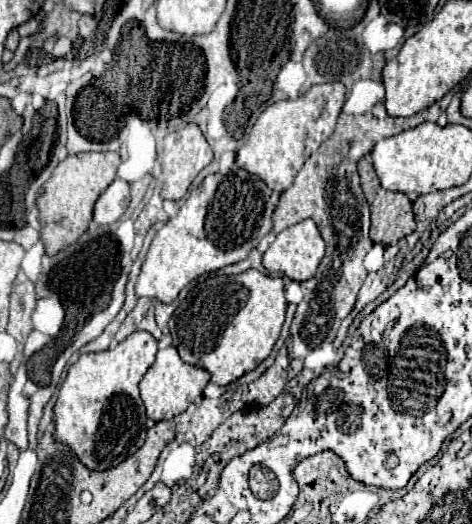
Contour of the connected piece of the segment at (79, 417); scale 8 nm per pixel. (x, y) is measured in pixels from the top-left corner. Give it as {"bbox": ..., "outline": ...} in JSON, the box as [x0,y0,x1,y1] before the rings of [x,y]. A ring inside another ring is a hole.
{"bbox":[56,331,156,469],"outline":[[[136,331],[116,347],[100,353],[84,353],[70,367],[56,399],[56,439],[66,443],[88,469],[110,469],[134,455],[146,439],[146,409],[138,383],[154,363],[156,339],[148,331]]]}

